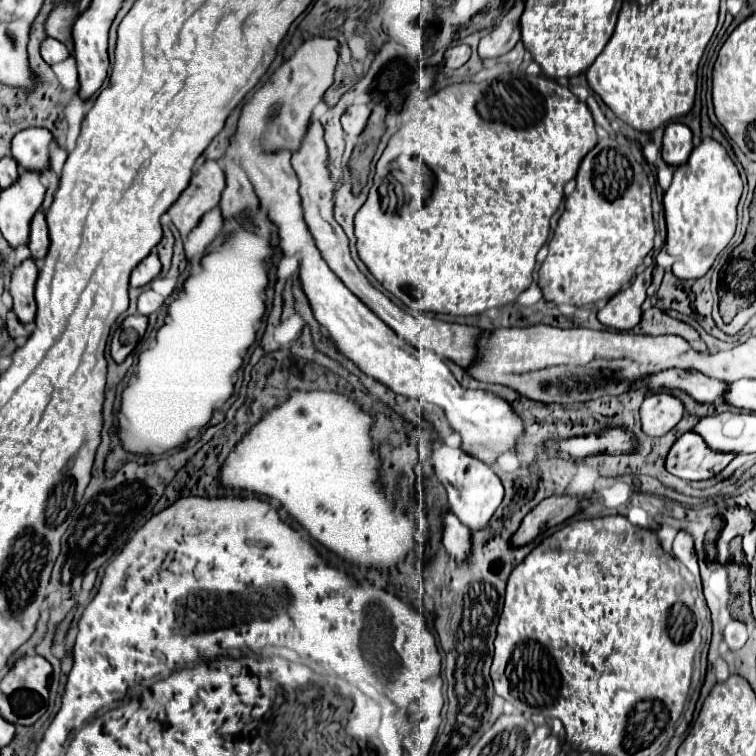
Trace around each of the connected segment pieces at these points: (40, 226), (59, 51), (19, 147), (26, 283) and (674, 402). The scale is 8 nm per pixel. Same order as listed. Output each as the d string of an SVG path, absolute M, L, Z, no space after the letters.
M36 213L32 219L32 233L30 233L30 251L32 251L32 259L34 261L42 261L48 253L48 227L46 227L46 219L44 213Z
M44 39L44 43L40 45L40 55L42 55L42 59L48 63L48 65L54 65L54 63L60 63L60 61L64 61L64 59L68 59L68 49L62 45L62 43L58 43L56 39Z
M24 129L12 139L12 157L24 169L42 171L50 165L48 145L52 143L52 133L48 129Z
M26 259L12 271L12 281L8 293L12 295L12 311L16 313L20 323L32 323L36 315L36 301L34 301L34 283L38 277L36 263Z
M668 391L652 393L640 407L642 431L652 437L666 435L684 415L684 403Z

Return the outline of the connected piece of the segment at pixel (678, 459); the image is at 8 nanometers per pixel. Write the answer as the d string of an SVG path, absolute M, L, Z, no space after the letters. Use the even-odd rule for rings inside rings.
M684 433L670 449L666 469L686 481L704 481L718 475L736 453L712 451L698 433Z

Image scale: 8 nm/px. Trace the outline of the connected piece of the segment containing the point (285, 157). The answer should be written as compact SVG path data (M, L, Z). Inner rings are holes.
M260 147L252 149L252 159L244 165L246 173L232 163L230 157L224 159L226 173L226 189L222 193L220 211L224 219L236 219L240 213L254 217L258 209L258 199L262 209L272 225L278 229L278 247L284 257L298 255L300 259L300 285L304 295L308 297L314 319L330 333L330 339L336 343L338 351L344 353L366 375L386 385L390 391L404 395L408 399L428 401L440 405L446 411L450 427L460 433L462 449L472 453L476 459L484 463L494 463L498 455L516 447L518 437L524 431L522 419L512 411L508 401L488 393L488 391L468 391L460 387L454 379L446 363L432 351L416 349L401 340L392 329L386 327L382 319L378 319L350 289L332 273L332 269L322 259L314 239L302 217L302 199L298 193L300 181L290 165L290 153L264 153ZM254 185L254 189L252 189ZM258 195L258 197L256 197Z

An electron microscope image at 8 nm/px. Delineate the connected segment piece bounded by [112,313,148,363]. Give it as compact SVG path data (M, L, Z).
M138 313L130 315L122 321L122 325L120 325L120 349L112 351L112 357L116 363L122 363L124 357L136 347L138 339L146 331L146 325L148 325L148 319L144 315L138 315Z

